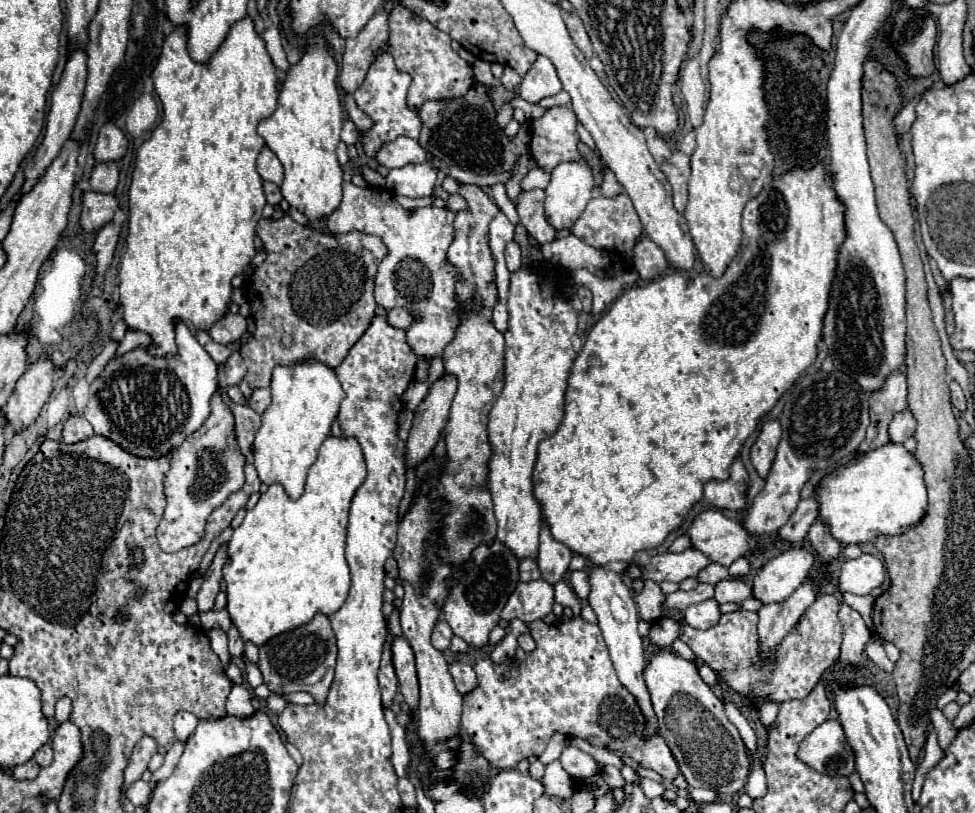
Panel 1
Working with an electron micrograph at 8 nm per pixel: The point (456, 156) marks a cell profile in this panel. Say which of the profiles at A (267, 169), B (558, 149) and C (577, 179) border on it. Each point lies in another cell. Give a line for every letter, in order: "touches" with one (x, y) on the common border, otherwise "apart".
A: apart
B: touches (530, 135)
C: apart

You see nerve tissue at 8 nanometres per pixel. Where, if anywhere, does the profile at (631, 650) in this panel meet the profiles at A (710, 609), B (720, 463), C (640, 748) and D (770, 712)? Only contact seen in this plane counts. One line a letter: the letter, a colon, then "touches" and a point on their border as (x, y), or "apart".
A: apart
B: touches (597, 565)
C: touches (624, 685)
D: apart

